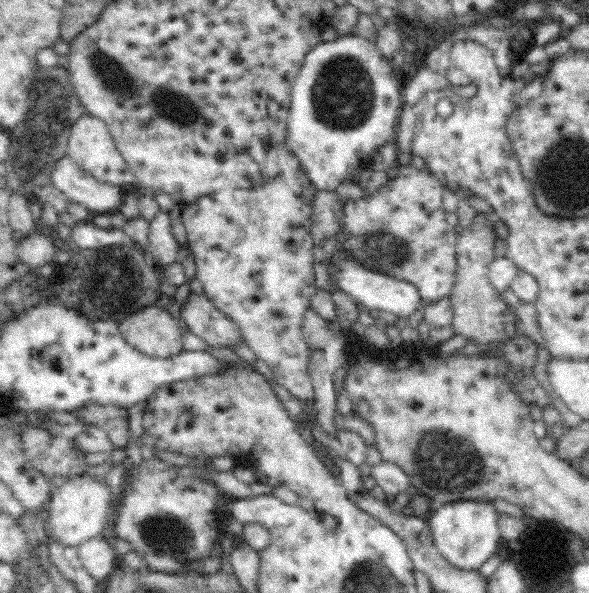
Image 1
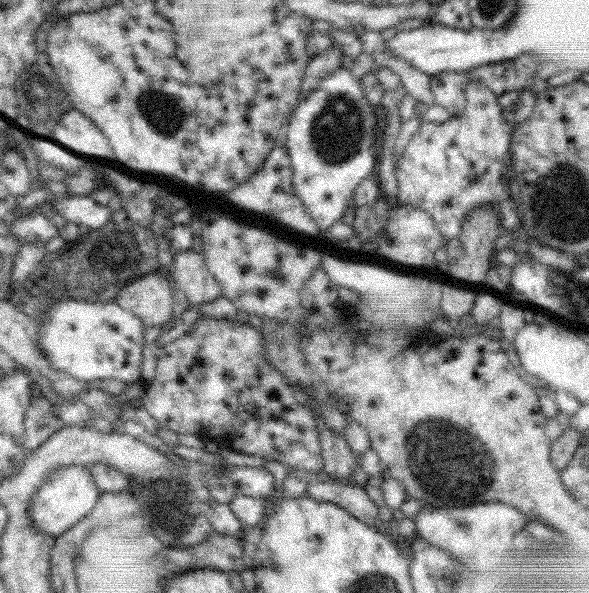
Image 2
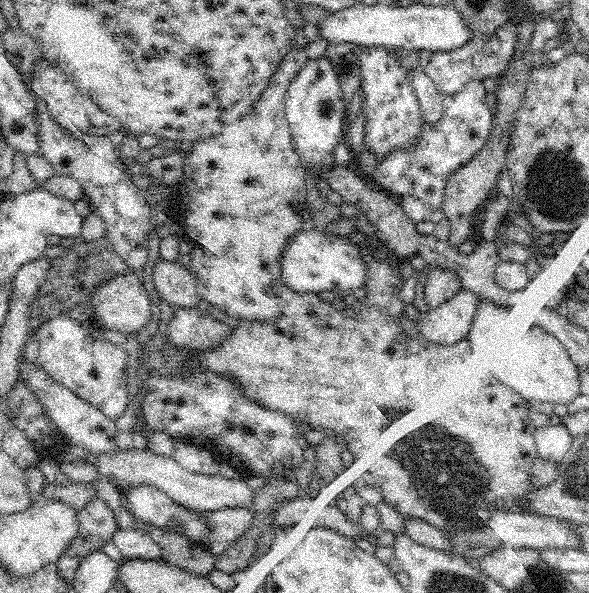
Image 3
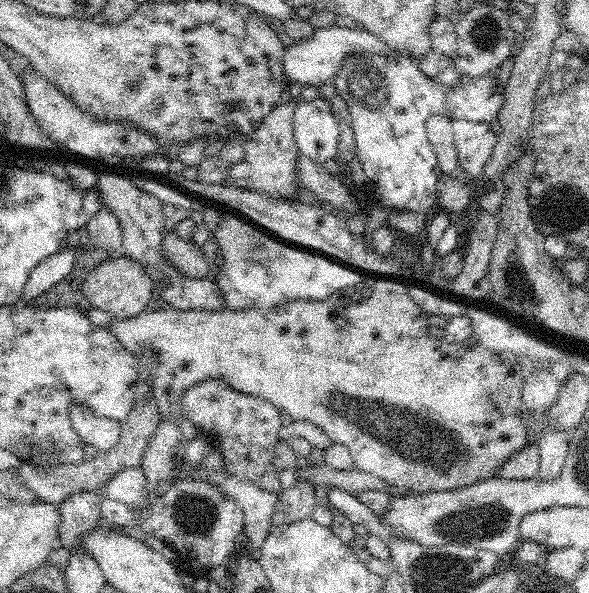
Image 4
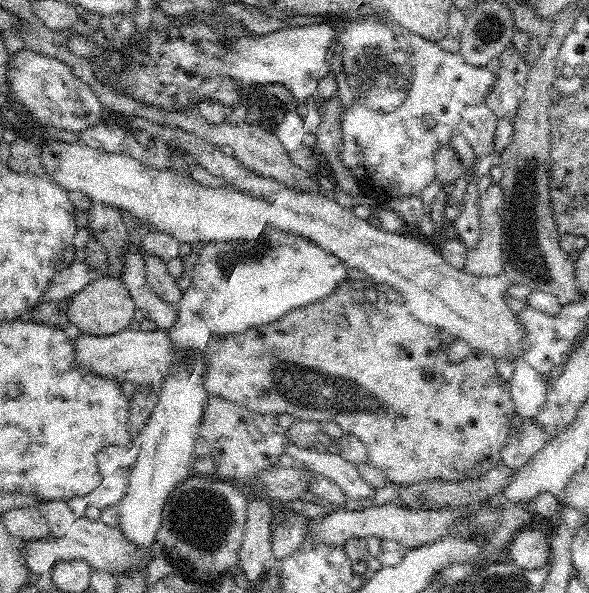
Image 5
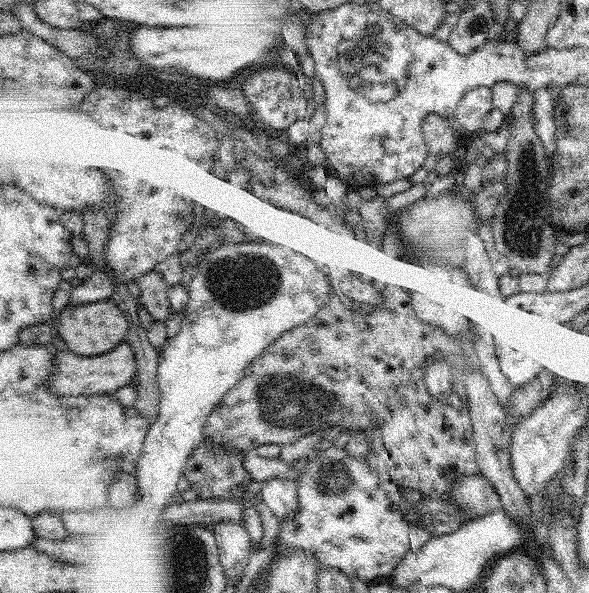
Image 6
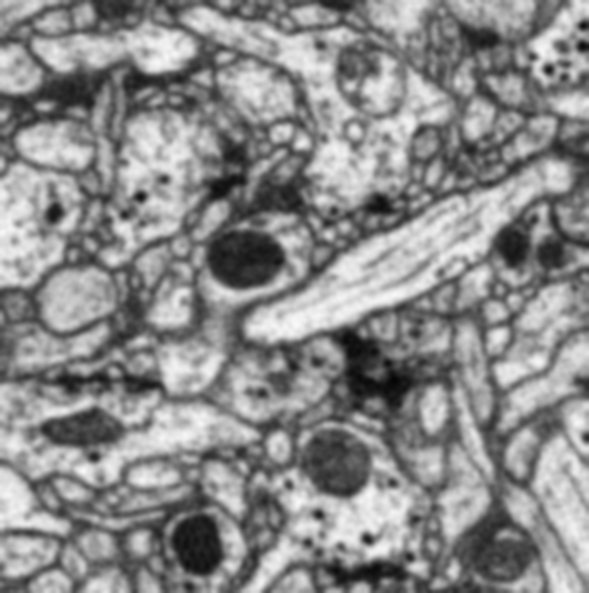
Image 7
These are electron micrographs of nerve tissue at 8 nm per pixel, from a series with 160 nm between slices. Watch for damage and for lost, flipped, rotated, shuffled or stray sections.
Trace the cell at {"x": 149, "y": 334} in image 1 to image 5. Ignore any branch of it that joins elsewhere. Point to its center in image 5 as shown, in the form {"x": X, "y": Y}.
{"x": 104, "y": 308}

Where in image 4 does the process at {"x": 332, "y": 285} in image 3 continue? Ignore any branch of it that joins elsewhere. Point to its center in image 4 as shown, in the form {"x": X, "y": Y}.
{"x": 261, "y": 267}

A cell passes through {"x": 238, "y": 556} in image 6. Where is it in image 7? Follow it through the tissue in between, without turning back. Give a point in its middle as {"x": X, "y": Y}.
{"x": 220, "y": 482}

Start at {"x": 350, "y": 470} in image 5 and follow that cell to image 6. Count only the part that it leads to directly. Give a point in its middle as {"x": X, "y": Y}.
{"x": 261, "y": 469}

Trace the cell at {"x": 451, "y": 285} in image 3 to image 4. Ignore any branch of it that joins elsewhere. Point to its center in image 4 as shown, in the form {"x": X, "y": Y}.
{"x": 508, "y": 250}

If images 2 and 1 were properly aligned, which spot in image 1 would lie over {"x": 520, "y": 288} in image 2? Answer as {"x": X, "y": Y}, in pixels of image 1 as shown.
{"x": 524, "y": 258}

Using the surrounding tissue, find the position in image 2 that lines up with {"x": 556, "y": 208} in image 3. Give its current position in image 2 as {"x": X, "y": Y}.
{"x": 565, "y": 232}

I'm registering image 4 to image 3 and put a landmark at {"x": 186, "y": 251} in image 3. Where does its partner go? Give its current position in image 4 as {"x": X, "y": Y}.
{"x": 200, "y": 231}

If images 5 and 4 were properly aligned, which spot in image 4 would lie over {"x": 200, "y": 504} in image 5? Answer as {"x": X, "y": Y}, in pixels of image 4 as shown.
{"x": 195, "y": 509}

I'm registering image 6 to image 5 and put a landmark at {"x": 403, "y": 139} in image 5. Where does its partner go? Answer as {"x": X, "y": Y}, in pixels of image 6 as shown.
{"x": 400, "y": 126}

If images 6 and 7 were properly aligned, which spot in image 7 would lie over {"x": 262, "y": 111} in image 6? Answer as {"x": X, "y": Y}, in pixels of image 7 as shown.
{"x": 244, "y": 109}

